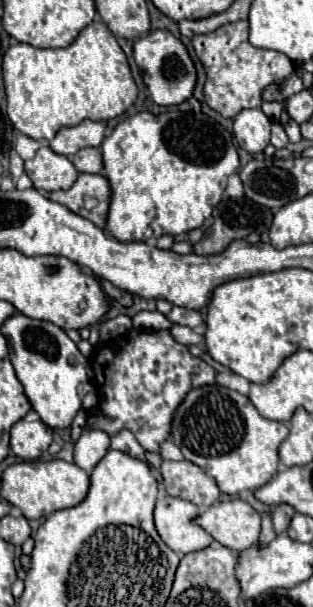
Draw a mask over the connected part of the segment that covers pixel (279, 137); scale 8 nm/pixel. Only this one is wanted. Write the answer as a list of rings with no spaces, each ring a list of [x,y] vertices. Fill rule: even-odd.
[[[272,123],[272,145],[276,149],[282,149],[288,145],[288,135],[280,123]]]

